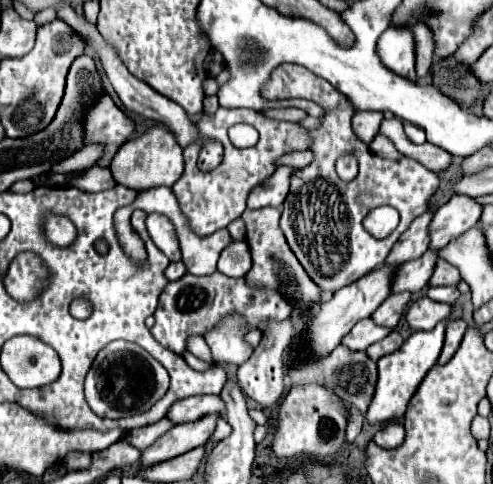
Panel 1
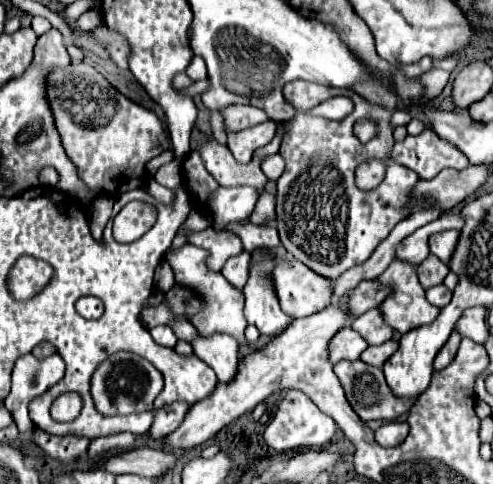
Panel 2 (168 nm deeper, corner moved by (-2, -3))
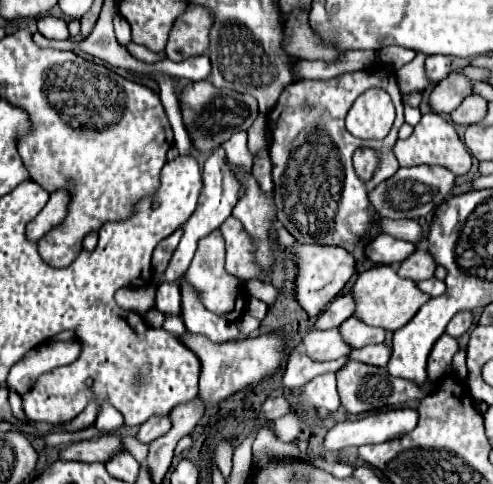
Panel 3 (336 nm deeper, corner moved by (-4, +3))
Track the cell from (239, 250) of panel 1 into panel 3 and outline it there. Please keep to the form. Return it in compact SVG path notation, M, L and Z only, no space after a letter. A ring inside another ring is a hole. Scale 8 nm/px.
M248 279L244 281L244 289L248 295L264 301L266 305L272 305L276 299L276 289L270 281L258 281L258 279Z

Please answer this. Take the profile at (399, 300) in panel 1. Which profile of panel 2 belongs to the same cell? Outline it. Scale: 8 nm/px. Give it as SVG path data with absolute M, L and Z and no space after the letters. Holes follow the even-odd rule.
M370 309L364 315L356 317L350 327L358 331L368 345L382 345L392 337L392 329L382 321L382 315L378 309Z

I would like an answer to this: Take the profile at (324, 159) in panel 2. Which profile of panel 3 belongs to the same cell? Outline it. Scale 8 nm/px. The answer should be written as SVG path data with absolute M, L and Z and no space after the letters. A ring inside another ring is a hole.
M388 67L376 69L376 73L344 73L334 79L304 79L288 85L276 103L276 109L268 115L268 129L270 129L270 159L272 159L272 179L274 179L274 201L278 209L278 221L288 229L288 233L298 243L312 243L312 245L328 245L328 247L344 247L346 243L356 245L364 239L370 229L380 221L378 211L372 207L368 193L376 189L382 181L392 177L398 171L398 161L392 155L392 145L398 139L398 129L404 123L404 107L402 107L402 93L396 89L396 75ZM378 87L384 89L396 107L396 121L392 131L382 141L364 141L350 135L344 127L346 111L352 107L354 99L364 91ZM358 147L372 147L382 151L382 161L374 177L364 183L356 177L352 167L352 153Z

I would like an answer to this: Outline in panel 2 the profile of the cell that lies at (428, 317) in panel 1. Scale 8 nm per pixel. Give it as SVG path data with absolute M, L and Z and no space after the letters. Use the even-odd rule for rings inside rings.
M392 261L392 263L388 265L388 269L386 269L380 277L376 277L376 279L378 279L378 283L390 283L390 287L394 287L394 291L378 305L378 309L382 311L382 319L386 319L386 323L388 323L394 331L398 331L398 333L408 333L410 329L428 325L428 323L432 323L432 321L438 317L440 309L434 307L434 305L430 305L430 303L426 301L424 289L422 289L422 285L418 283L416 267L414 267L414 265L404 263L404 261Z

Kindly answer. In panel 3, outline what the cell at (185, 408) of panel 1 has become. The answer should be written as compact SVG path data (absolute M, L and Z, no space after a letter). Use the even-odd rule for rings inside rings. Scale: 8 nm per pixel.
M154 415L148 421L144 421L144 425L140 425L140 431L138 431L136 439L142 441L142 443L150 443L150 441L158 439L160 435L168 433L170 427L172 427L170 415L162 415L162 417L160 415Z

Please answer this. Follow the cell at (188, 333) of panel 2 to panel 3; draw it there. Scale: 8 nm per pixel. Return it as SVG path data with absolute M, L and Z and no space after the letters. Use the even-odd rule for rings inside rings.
M160 285L156 293L156 309L164 315L180 315L182 297L178 285Z

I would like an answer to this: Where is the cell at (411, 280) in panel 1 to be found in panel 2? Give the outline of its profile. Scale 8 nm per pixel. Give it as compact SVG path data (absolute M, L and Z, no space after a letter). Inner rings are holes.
M360 281L356 289L350 293L348 307L354 311L354 317L374 309L386 295L390 295L390 289L380 285L378 281Z

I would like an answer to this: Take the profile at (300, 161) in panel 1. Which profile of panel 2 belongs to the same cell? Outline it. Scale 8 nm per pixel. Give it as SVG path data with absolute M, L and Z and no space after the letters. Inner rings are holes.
M276 153L276 155L264 157L262 163L260 163L260 167L262 167L262 173L264 173L268 179L276 181L278 175L282 175L282 171L284 171L284 161L282 161L280 155Z

